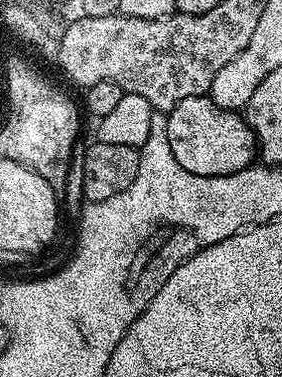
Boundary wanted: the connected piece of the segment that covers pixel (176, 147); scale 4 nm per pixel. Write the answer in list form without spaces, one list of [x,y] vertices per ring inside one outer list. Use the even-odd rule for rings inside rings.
[[[190,96],[182,100],[173,110],[167,111],[166,140],[170,140],[170,152],[174,152],[174,160],[186,168],[186,172],[194,172],[198,176],[226,176],[239,170],[246,170],[253,165],[258,154],[256,138],[248,127],[247,121],[235,110],[223,110],[213,104],[211,97]]]

